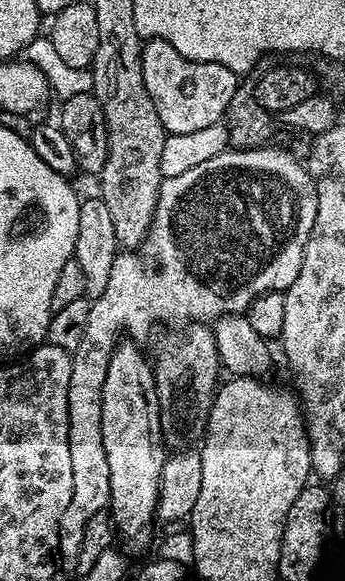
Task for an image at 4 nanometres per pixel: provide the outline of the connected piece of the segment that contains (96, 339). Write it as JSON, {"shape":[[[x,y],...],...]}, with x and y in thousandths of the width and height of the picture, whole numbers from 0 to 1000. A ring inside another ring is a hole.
{"shape":[[[780,248],[751,258],[664,255],[620,269],[620,275],[597,275],[597,282],[551,289],[551,296],[528,296],[528,303],[493,303],[467,312],[446,379],[423,411],[443,448],[464,451],[464,465],[446,453],[426,451],[406,434],[339,435],[330,461],[319,461],[307,503],[267,520],[249,573],[238,577],[226,599],[206,604],[197,756],[214,840],[203,847],[203,867],[191,881],[180,881],[174,897],[177,948],[229,948],[261,895],[319,866],[319,806],[296,764],[296,668],[325,604],[354,582],[348,573],[362,568],[374,583],[409,585],[438,571],[441,559],[461,547],[533,547],[522,551],[603,558],[641,542],[704,542],[751,506],[820,503],[852,489],[922,365],[916,318],[872,274],[867,279],[841,260],[797,258],[794,251]]]}

